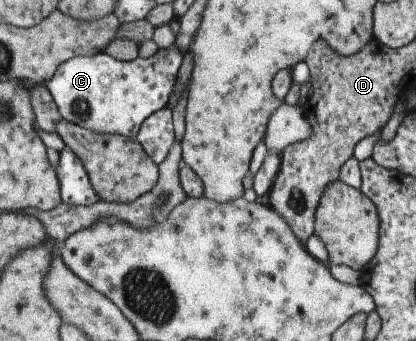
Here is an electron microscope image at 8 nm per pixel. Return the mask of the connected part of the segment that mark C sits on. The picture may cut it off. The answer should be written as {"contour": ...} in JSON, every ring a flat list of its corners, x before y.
{"contour":[[175,43,167,48,158,48,158,51,149,58,138,57,130,62,114,59,105,51,93,56,76,56,61,63,52,79,46,84,59,114,66,121,99,134,118,134,136,139,142,122,155,111,167,107,169,95,173,93,174,83,182,70,184,56,185,53]]}

